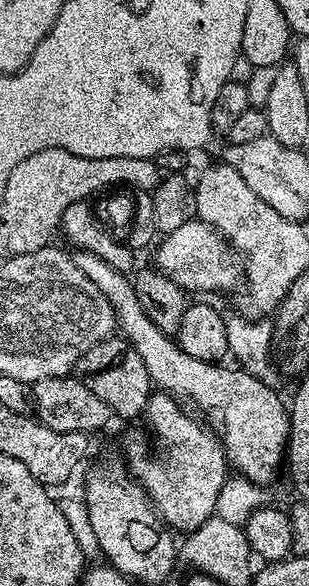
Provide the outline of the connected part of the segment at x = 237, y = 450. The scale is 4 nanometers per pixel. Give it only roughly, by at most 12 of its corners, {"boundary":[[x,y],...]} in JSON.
{"boundary":[[90,252],[150,381],[209,408],[226,461],[254,485],[282,471],[289,410],[260,376],[191,358],[147,318],[134,281]]}

